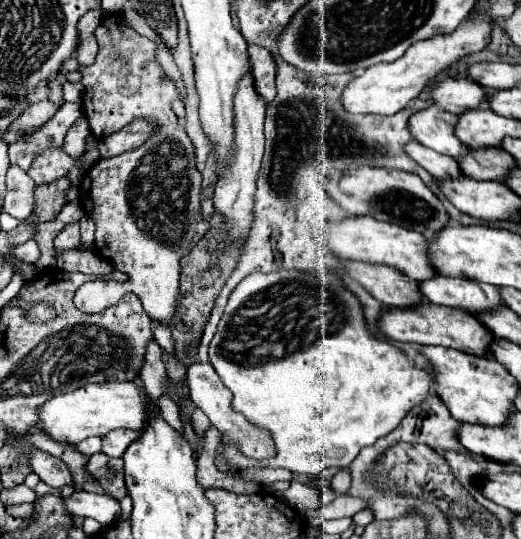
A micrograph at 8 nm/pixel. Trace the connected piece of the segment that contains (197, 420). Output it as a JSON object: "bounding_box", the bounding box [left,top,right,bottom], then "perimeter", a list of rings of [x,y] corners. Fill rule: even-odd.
{"bounding_box":[193,408,209,442],"perimeter":[[[195,408],[195,410],[193,410],[193,426],[195,426],[197,438],[199,438],[199,442],[201,442],[203,432],[209,428],[209,418],[207,418],[199,408]]]}

